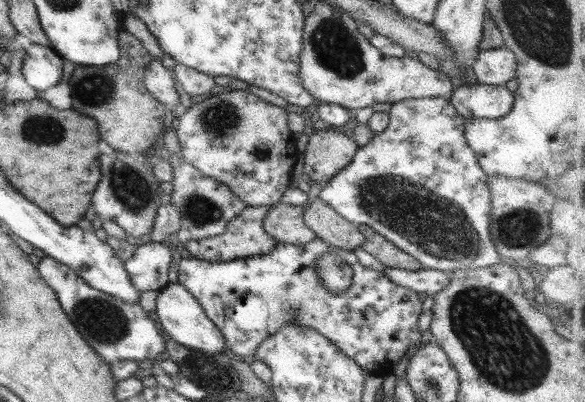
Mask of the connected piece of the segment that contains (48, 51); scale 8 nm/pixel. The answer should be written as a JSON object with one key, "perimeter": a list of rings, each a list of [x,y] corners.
{"perimeter":[[[32,44],[26,48],[21,72],[30,86],[43,91],[64,80],[64,66],[63,58],[52,47]]]}

